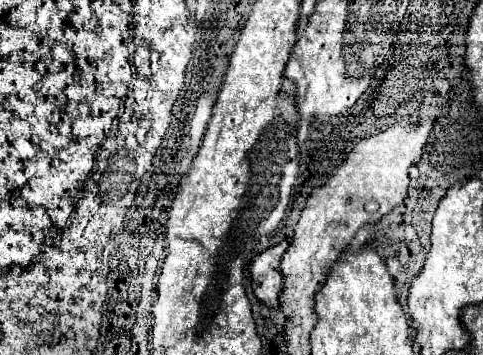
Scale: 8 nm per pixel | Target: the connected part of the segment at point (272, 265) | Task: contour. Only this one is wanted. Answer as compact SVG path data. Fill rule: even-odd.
M286 241L262 251L252 267L250 267L250 277L252 277L252 289L258 301L264 305L278 309L278 295L282 289L282 273L280 273L280 259L286 251Z

